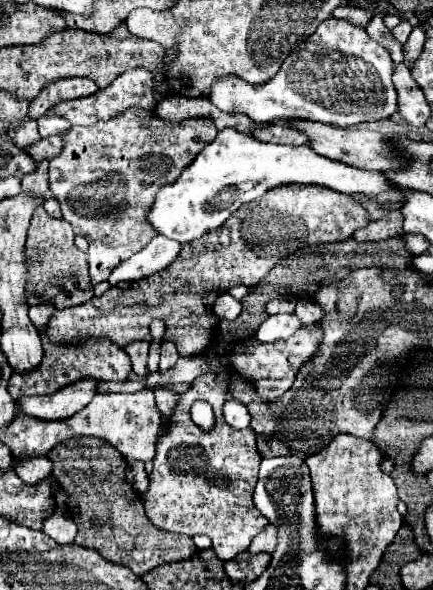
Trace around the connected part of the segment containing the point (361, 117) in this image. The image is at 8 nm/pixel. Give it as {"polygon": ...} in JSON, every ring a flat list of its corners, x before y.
{"polygon":[[325,19,313,35,289,53,279,73,255,87,241,77,221,77,211,85,209,101,221,111,245,113,255,123,275,119,311,119,333,127,351,127,363,121,391,117,397,93,391,83,393,61,385,47,375,43,363,25,347,19]]}

